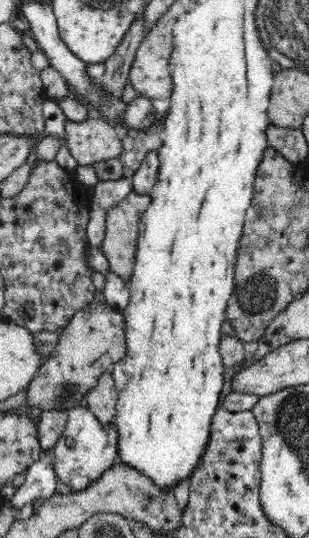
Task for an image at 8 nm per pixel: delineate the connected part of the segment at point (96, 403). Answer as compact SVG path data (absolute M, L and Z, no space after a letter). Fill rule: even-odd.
M110 371L104 372L98 379L98 383L85 396L88 408L94 412L98 421L102 423L113 421L118 401L118 390Z

